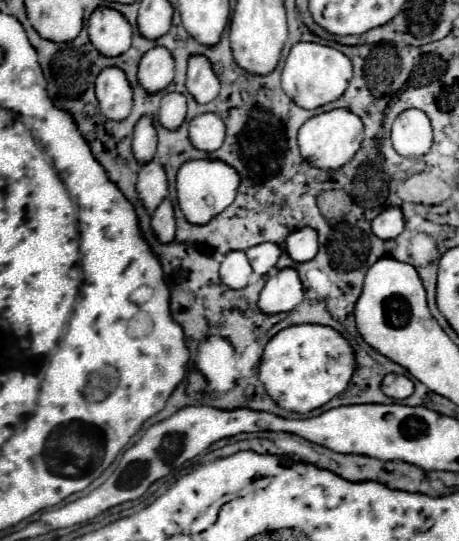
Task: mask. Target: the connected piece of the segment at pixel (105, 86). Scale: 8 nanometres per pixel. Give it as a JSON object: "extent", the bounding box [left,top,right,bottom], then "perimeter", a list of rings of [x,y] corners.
{"extent":[95,66,132,120],"perimeter":[[[106,66],[95,82],[100,110],[110,120],[124,120],[132,110],[132,86],[118,66]]]}

